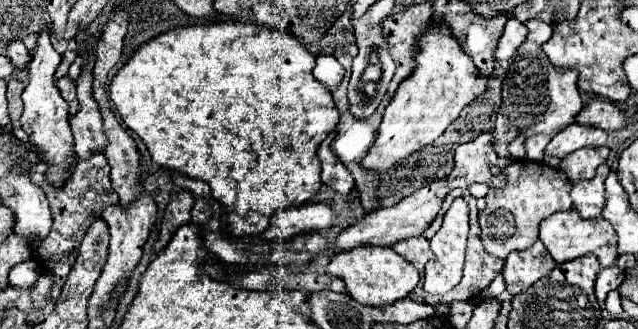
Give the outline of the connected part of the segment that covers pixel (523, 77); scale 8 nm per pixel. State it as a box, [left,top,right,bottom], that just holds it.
[494,20,582,158]

